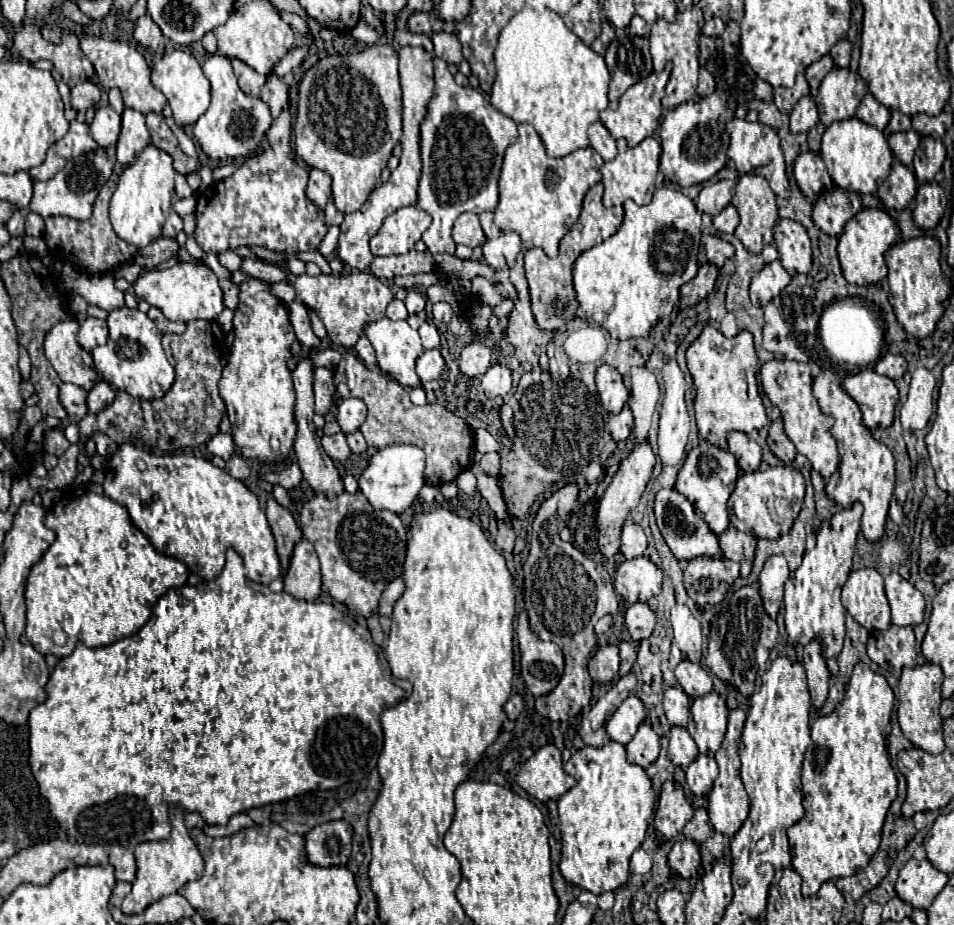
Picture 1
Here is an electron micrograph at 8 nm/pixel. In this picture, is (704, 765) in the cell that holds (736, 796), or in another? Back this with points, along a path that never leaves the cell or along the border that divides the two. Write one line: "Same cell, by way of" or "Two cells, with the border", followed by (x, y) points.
Two cells, with the border (705, 799), (709, 795), (709, 792), (711, 792), (713, 784), (715, 783), (716, 775), (718, 775), (718, 764), (714, 756)

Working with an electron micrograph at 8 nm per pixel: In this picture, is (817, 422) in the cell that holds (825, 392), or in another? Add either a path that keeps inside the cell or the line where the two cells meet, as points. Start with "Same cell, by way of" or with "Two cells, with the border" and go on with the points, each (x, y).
Two cells, with the border (814, 379), (812, 383), (813, 396), (817, 399), (823, 414), (832, 418), (831, 436), (837, 442), (840, 458), (836, 474)

